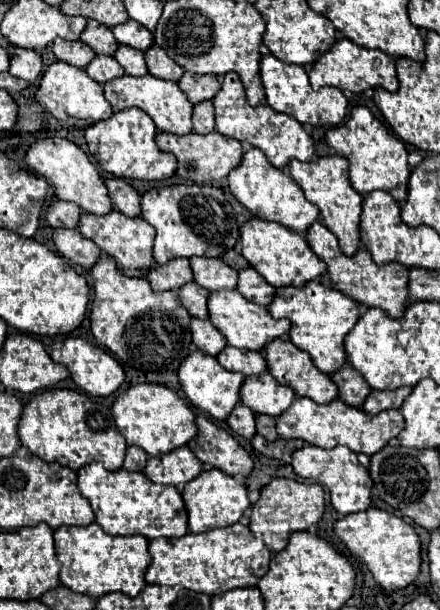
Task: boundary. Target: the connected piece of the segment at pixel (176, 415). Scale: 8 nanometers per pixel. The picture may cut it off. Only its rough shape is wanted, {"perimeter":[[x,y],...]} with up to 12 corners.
{"perimeter":[[132,385],[112,413],[128,445],[158,457],[198,435],[176,391]]}

